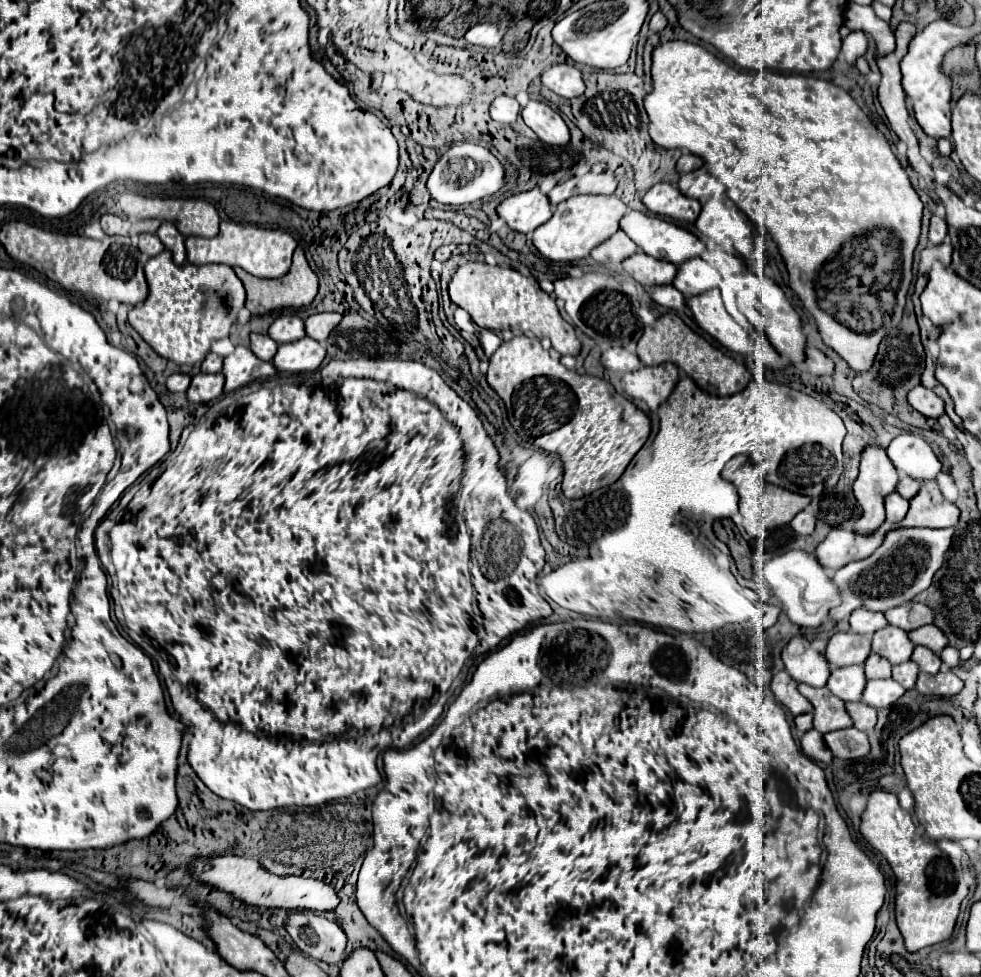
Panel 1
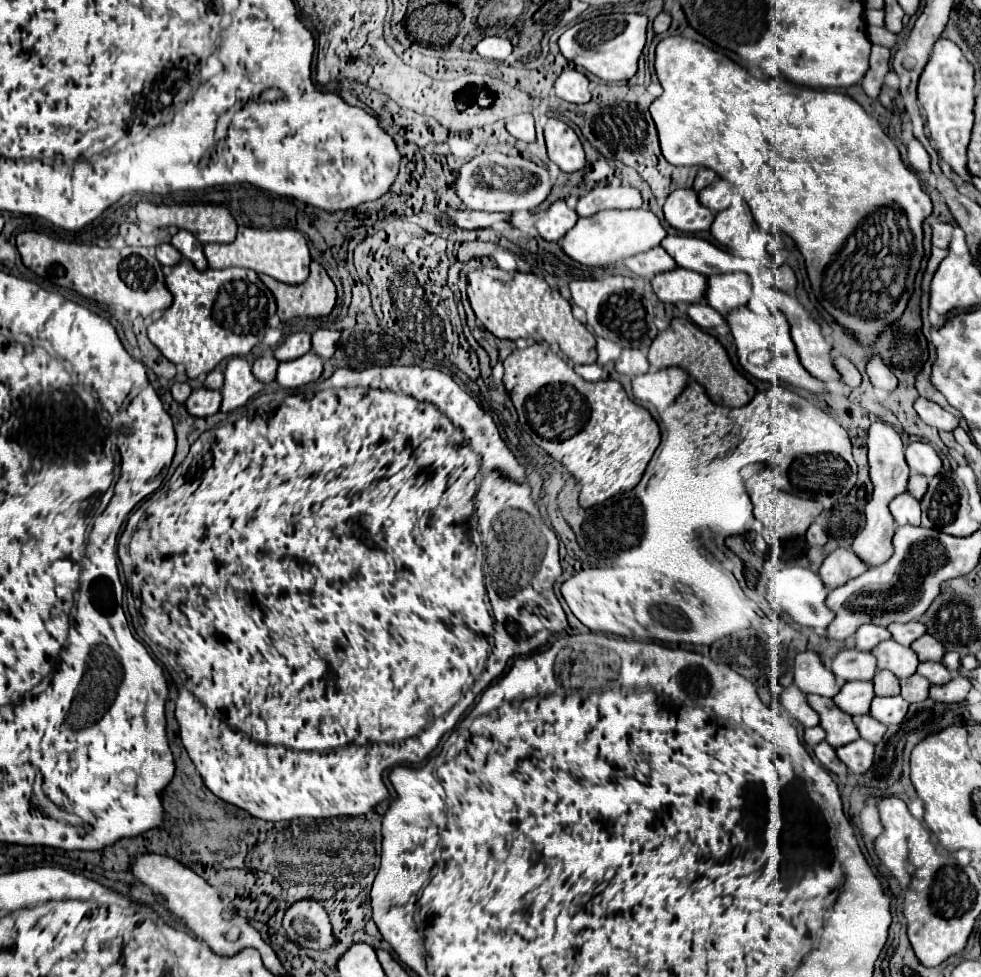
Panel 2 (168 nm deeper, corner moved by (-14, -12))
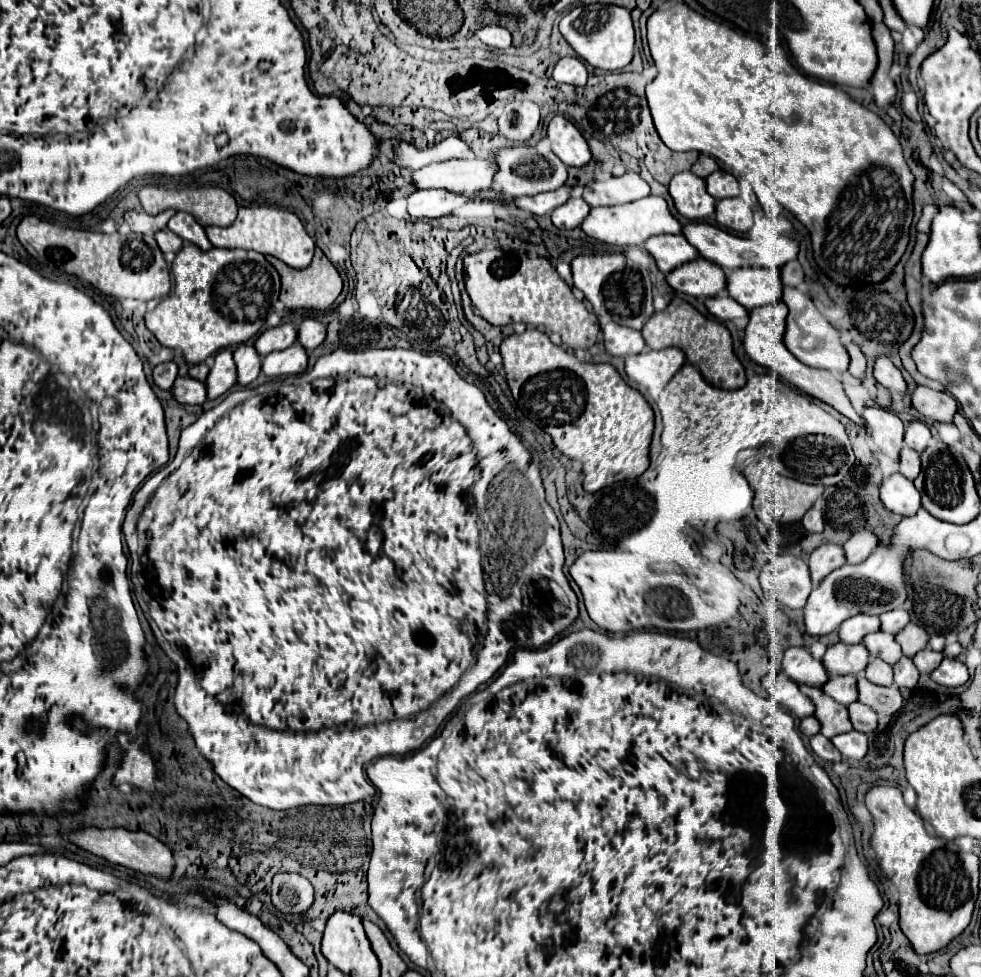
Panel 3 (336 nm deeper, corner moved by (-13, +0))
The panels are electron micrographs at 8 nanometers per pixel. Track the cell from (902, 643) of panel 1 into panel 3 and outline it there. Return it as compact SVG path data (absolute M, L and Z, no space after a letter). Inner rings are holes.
M877 630L877 632L869 634L869 636L865 636L863 644L867 646L869 654L873 654L875 658L885 660L891 666L903 656L903 652L901 652L895 636L889 634L889 632L883 632L883 630Z

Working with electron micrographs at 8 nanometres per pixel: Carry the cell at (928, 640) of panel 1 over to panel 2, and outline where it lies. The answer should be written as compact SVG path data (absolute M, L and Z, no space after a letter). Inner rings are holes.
M924 634L924 636L920 636L916 642L912 642L910 648L916 652L916 656L918 656L920 662L926 662L926 660L940 662L942 656L944 656L942 644L940 644L934 636L928 636L928 634Z

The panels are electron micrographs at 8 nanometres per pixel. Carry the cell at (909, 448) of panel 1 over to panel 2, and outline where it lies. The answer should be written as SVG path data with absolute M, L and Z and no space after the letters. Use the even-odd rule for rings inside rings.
M912 442L910 446L906 446L906 462L912 472L924 474L928 478L936 476L936 472L942 470L940 456L926 442Z

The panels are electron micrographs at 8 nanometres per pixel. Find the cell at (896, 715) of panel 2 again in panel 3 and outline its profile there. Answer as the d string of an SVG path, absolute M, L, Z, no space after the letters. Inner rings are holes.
M859 674L859 702L871 706L877 714L895 714L901 708L901 694L895 684L877 686Z

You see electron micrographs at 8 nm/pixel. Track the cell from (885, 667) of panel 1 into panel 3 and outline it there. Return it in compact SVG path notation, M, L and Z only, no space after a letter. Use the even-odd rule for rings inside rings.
M875 658L867 664L865 676L873 684L881 684L881 686L893 684L893 668L889 664L885 664L883 660L879 660L879 658Z

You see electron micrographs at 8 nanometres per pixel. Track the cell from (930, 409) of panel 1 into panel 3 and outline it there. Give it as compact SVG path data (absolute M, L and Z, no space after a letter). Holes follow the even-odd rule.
M917 386L913 390L913 406L935 422L951 422L957 412L957 402L951 394L935 392L927 386Z

